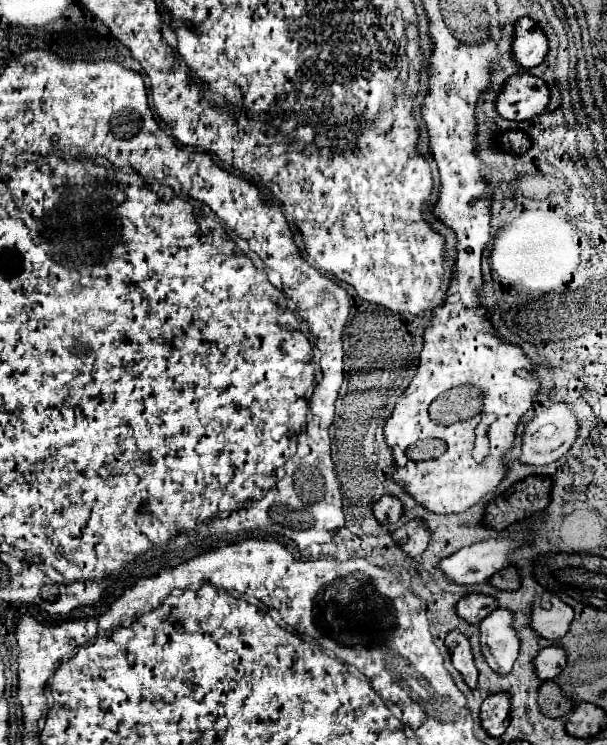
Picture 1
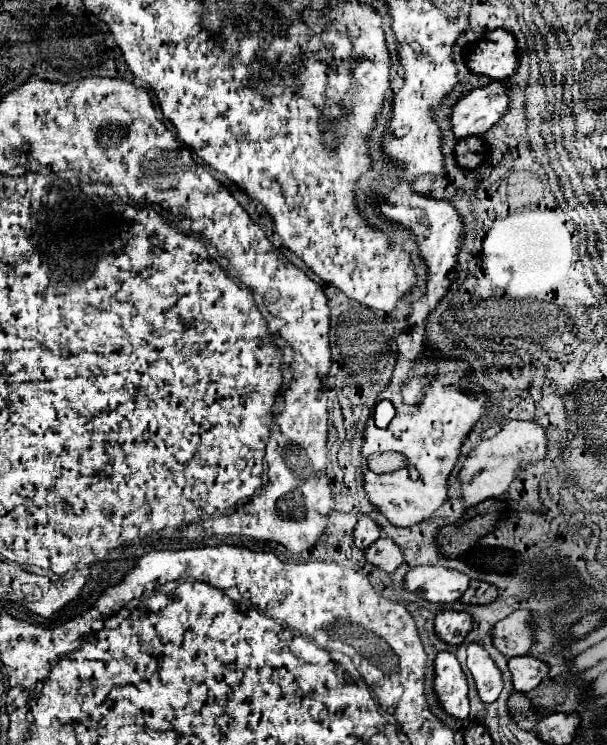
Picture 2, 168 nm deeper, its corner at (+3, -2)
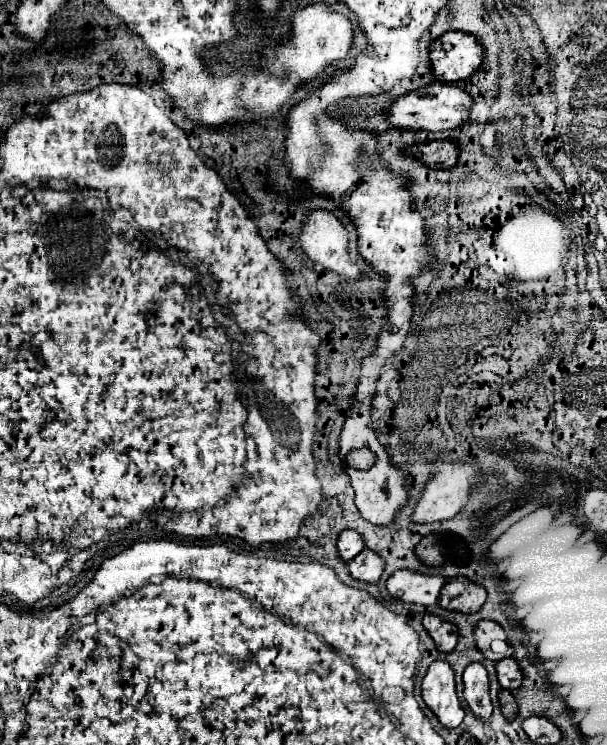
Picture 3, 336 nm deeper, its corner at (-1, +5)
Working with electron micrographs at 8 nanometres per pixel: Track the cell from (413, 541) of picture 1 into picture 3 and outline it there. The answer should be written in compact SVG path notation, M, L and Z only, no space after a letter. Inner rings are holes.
M367 548L359 552L357 558L353 558L347 566L347 572L351 578L361 580L361 582L369 582L369 584L377 584L381 572L383 572L383 564L381 558L375 556L375 552L369 552Z

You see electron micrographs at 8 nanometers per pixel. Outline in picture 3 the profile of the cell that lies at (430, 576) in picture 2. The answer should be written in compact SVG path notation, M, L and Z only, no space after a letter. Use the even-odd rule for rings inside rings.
M393 572L387 580L387 592L391 598L399 598L401 602L431 606L437 604L437 596L445 586L443 576L423 576L415 572Z

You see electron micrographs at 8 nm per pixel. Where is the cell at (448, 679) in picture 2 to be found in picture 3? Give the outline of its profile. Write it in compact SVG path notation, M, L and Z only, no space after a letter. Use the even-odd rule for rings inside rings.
M437 660L429 666L421 682L421 696L445 728L455 728L463 722L465 712L455 694L455 674L445 660Z

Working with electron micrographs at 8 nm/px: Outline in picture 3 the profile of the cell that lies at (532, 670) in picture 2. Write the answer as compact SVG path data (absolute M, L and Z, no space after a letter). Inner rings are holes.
M505 658L501 662L497 662L497 680L501 684L501 688L505 690L515 690L521 686L523 682L523 672L519 670L517 662L513 658Z

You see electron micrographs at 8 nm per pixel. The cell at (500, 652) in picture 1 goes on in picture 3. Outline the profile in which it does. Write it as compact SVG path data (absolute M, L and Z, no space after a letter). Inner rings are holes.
M469 664L463 672L463 698L469 710L483 722L491 716L491 698L489 698L489 678L487 670L481 664Z

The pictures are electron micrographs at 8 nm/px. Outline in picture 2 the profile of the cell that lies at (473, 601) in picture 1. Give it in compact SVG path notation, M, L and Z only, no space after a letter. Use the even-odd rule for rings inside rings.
M437 611L435 617L435 631L439 639L459 645L467 637L467 633L473 629L473 617L465 611Z

